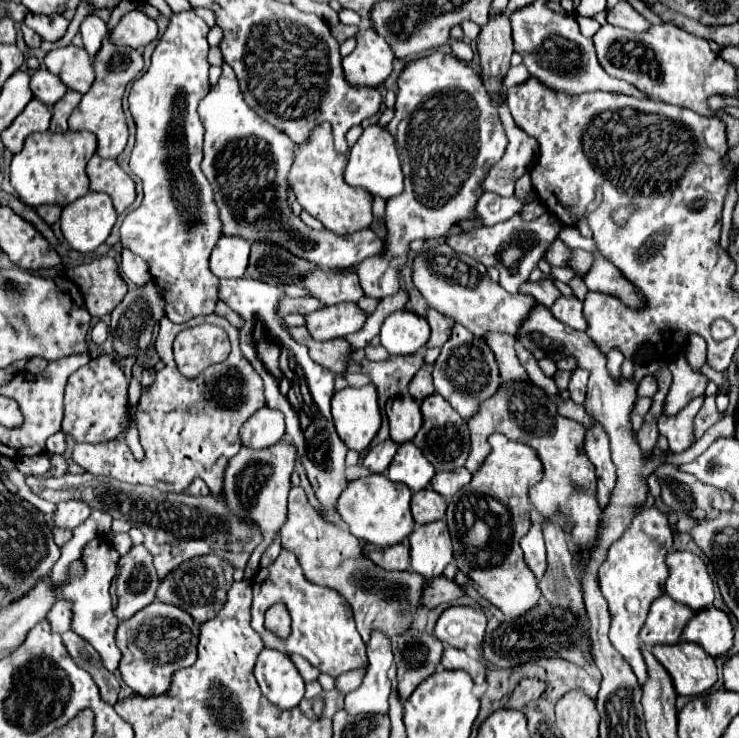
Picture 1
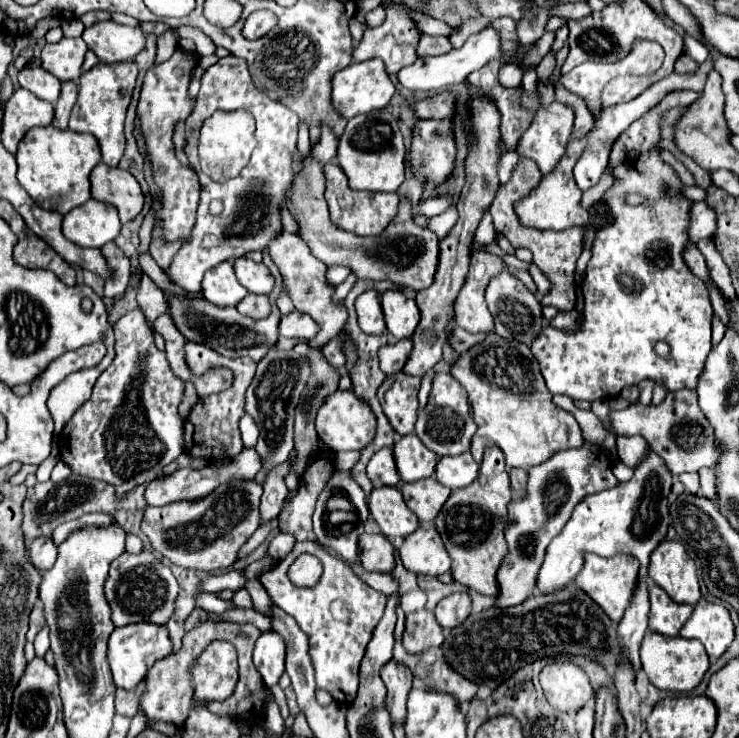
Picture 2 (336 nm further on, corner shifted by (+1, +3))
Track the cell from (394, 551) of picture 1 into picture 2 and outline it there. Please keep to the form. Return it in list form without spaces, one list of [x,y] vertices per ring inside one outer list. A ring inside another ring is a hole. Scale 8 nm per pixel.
[[[361,534],[359,560],[369,572],[391,572],[395,566],[393,546],[383,534]]]

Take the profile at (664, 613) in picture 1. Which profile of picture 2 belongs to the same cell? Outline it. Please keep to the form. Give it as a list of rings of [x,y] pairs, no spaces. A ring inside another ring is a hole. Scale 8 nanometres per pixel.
[[[649,586],[649,598],[651,598],[651,612],[649,612],[649,630],[663,634],[663,636],[677,636],[681,626],[687,622],[687,618],[693,612],[693,606],[689,604],[677,604],[673,602],[659,586]]]

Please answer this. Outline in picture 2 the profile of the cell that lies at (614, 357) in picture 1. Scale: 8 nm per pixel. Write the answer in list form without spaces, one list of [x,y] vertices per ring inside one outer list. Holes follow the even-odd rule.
[[[585,442],[581,448],[555,452],[547,462],[531,466],[527,474],[527,496],[509,504],[509,522],[505,526],[505,540],[509,552],[497,572],[497,608],[517,606],[535,592],[535,578],[539,574],[539,566],[543,564],[545,550],[549,542],[563,530],[563,526],[571,518],[573,508],[585,496],[617,486],[617,478],[611,472],[609,458],[601,448],[589,442]]]

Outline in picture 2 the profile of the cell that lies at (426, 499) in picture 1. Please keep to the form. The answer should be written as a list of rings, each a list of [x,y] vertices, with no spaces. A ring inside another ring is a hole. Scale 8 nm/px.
[[[433,476],[425,478],[425,480],[401,484],[401,492],[403,492],[407,506],[417,514],[419,522],[435,520],[441,506],[445,504],[445,500],[451,494],[451,490],[443,484],[439,484]]]

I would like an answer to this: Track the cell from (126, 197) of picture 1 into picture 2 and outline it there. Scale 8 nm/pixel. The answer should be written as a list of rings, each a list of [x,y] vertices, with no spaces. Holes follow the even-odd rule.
[[[107,164],[95,166],[91,172],[91,196],[119,210],[121,222],[133,220],[143,208],[143,192],[131,172]]]

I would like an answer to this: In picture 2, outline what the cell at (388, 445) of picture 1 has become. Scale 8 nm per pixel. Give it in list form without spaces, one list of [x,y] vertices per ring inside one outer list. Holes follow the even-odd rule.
[[[383,448],[375,452],[371,462],[367,464],[367,476],[375,486],[395,486],[401,480],[391,448]]]

